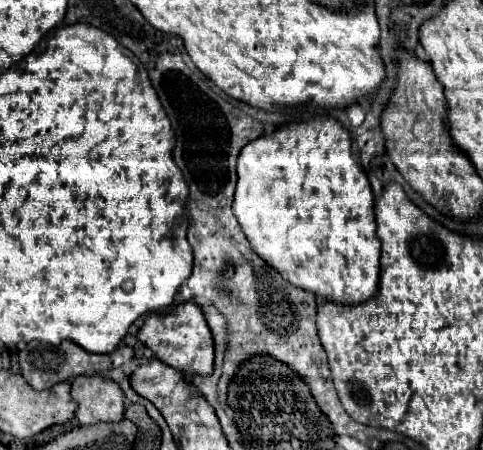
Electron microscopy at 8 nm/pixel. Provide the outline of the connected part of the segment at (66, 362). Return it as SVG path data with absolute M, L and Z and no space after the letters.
M64 340L64 342L58 344L58 346L44 344L44 342L30 342L22 352L18 352L18 364L20 364L22 376L26 378L26 382L28 382L34 390L48 390L48 388L52 388L56 382L72 380L74 376L80 376L80 374L90 374L90 372L98 372L98 370L104 370L104 368L120 366L122 362L130 360L132 356L134 356L134 350L132 350L132 348L126 348L126 346L116 348L112 354L96 356L96 354L86 352L84 348L80 348L78 344L74 344L74 342L70 342L70 340Z

